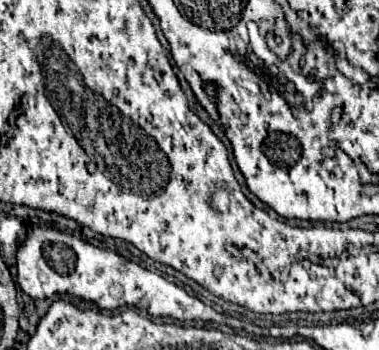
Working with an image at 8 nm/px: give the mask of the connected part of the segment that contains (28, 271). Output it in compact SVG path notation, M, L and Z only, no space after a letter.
M34 226L30 230L30 234L18 244L16 270L18 270L18 284L22 292L26 292L28 296L36 300L44 300L54 294L70 294L82 300L90 300L98 304L98 308L106 308L106 310L114 310L120 306L138 306L140 300L146 300L150 316L174 318L182 322L190 322L190 320L218 322L238 332L240 330L244 332L244 326L246 326L238 318L218 314L214 308L186 294L180 286L138 266L136 262L130 262L116 252L102 250L72 234L66 234L54 228Z

